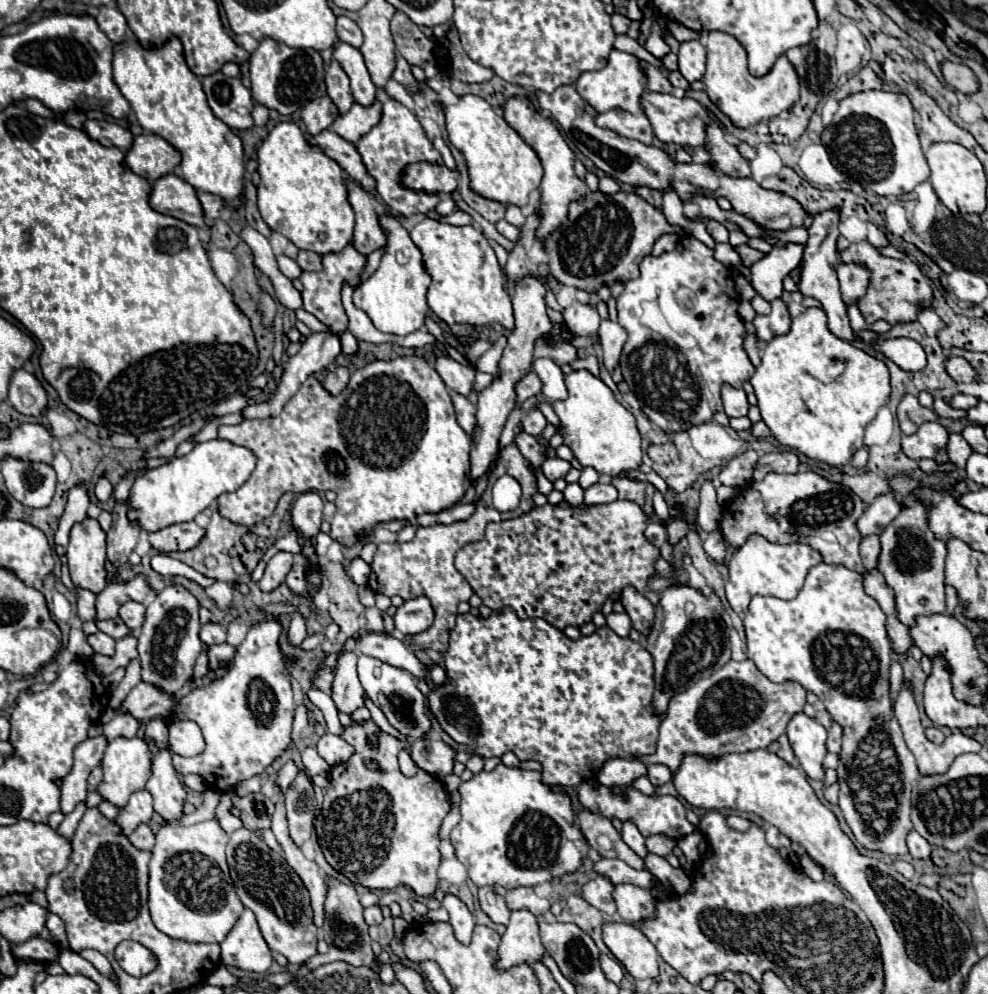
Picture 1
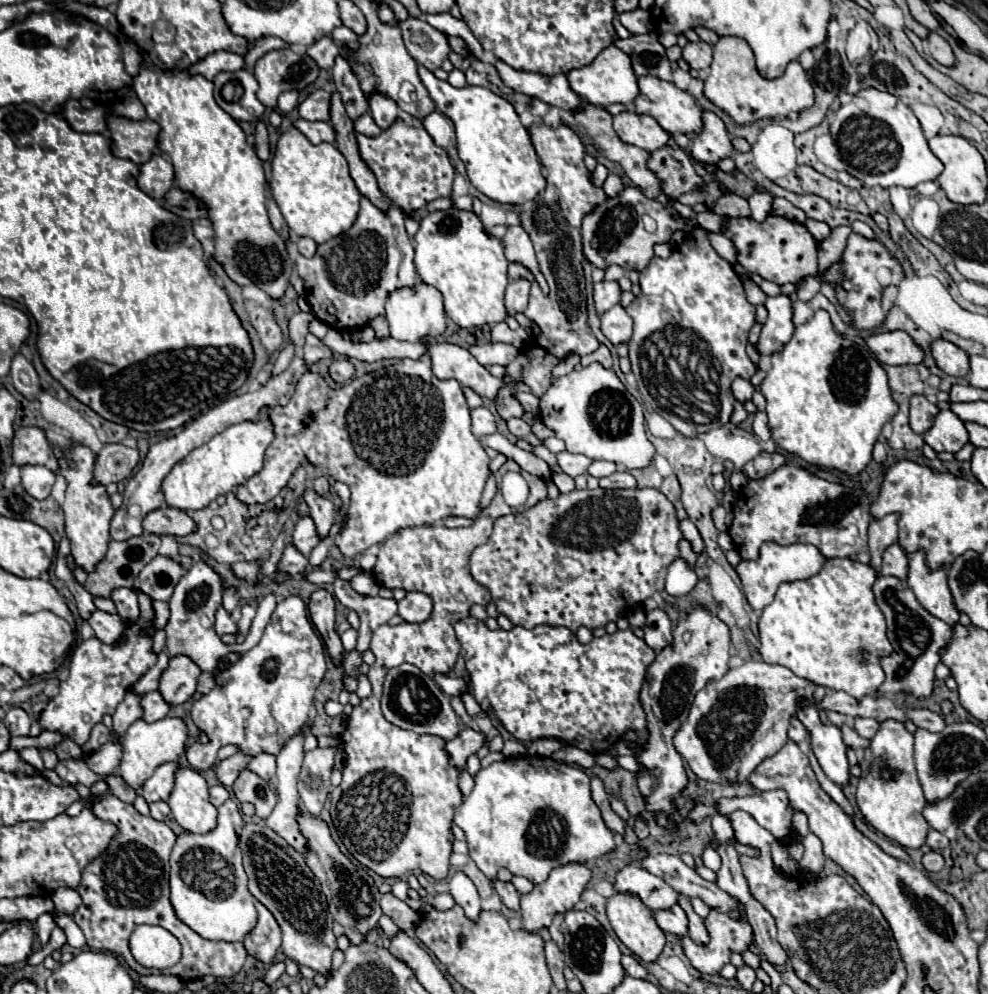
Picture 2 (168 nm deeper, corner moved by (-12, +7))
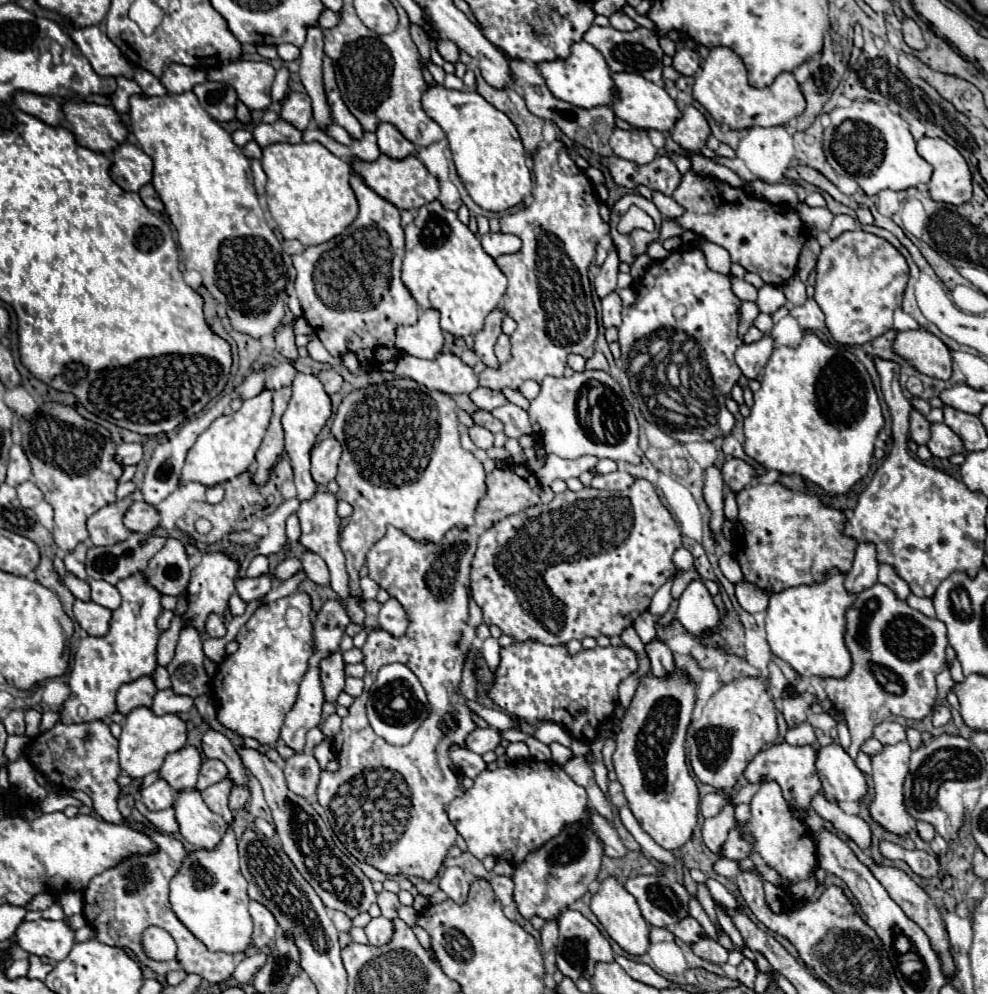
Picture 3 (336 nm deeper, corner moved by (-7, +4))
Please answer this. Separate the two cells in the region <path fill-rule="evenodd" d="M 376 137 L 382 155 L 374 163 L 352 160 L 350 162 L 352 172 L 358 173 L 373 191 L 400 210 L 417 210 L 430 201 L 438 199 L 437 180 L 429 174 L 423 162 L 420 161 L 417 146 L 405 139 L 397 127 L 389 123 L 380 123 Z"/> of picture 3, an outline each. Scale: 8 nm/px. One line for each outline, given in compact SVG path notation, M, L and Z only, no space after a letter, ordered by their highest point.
M380 123L376 137L382 154L395 161L401 161L409 156L420 158L417 146L405 139L394 125Z
M382 154L374 163L352 160L350 167L352 172L358 173L373 191L389 200L400 210L417 210L430 201L438 199L439 187L437 180L429 174L429 171L418 157L409 156L401 161L395 161L395 159Z

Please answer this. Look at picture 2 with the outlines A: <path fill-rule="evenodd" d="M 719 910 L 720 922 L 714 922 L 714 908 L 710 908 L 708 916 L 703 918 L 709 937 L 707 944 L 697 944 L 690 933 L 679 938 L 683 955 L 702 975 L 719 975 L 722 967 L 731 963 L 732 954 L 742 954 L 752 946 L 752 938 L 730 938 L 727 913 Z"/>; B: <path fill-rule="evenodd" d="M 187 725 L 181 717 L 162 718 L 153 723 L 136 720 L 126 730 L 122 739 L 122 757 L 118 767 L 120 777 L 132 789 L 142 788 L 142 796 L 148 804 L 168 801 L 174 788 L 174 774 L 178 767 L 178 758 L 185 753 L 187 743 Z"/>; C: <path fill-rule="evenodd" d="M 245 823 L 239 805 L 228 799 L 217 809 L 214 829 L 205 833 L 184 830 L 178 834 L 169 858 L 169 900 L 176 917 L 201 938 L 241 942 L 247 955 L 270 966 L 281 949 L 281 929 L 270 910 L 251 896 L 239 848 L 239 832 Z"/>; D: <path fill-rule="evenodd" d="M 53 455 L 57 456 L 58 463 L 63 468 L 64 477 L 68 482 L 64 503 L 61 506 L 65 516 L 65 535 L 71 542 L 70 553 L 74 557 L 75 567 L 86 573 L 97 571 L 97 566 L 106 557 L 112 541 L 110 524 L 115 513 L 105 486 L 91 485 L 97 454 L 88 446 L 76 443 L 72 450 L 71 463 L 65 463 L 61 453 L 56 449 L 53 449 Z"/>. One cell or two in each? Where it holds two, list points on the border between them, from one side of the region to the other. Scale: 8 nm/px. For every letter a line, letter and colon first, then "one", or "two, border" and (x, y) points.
A: one
B: two, border (176, 763), (171, 761), (162, 763), (143, 782), (142, 787)
C: two, border (255, 901), (256, 921), (241, 941)
D: one

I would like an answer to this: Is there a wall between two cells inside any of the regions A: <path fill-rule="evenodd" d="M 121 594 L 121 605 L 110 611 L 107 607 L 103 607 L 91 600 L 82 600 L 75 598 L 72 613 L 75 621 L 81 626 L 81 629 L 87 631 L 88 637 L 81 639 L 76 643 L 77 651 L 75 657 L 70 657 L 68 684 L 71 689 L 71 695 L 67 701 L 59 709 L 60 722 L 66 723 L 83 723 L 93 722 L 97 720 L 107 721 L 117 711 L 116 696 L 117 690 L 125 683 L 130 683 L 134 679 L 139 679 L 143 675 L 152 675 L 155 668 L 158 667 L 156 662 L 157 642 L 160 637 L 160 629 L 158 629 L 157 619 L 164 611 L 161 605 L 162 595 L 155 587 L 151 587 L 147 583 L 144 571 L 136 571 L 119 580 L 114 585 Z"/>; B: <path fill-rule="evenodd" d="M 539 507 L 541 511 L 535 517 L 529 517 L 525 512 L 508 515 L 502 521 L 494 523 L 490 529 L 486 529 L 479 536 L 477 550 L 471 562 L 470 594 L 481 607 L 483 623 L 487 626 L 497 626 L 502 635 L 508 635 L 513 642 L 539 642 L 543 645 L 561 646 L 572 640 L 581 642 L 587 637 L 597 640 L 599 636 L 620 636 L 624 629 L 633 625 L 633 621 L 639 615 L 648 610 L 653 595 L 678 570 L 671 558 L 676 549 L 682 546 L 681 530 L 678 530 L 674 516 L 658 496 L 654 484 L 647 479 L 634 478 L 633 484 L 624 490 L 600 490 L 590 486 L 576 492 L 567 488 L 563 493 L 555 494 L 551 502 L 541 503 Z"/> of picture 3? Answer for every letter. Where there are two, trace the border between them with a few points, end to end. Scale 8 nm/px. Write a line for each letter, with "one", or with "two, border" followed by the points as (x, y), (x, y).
A: two, border (111, 612), (108, 620), (108, 629), (105, 633), (89, 636)
B: one

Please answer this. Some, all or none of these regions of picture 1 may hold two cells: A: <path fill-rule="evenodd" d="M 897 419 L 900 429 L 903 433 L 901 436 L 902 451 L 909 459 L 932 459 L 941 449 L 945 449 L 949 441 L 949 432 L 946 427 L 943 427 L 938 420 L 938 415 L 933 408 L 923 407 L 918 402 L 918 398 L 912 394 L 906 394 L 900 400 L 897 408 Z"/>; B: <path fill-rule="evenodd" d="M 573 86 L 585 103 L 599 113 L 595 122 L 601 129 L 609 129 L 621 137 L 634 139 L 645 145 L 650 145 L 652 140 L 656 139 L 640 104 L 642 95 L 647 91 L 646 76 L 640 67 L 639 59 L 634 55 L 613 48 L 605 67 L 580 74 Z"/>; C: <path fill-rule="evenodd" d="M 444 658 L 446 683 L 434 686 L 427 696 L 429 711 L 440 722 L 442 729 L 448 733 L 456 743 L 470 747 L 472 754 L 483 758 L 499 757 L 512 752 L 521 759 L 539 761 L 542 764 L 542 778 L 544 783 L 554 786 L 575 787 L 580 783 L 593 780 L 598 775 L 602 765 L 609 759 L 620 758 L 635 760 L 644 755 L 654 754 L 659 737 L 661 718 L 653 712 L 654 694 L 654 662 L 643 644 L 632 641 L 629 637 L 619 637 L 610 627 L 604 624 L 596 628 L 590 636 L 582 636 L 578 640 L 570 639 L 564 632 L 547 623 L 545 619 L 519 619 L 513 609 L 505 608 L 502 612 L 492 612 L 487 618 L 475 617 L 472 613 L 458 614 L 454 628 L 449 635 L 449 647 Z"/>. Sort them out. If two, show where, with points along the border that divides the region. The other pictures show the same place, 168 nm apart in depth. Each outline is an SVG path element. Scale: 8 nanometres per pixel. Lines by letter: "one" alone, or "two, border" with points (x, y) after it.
A: two, border (936, 421), (926, 420), (911, 434), (903, 434)
B: two, border (642, 112), (633, 113), (622, 108), (611, 108), (599, 114)
C: one

